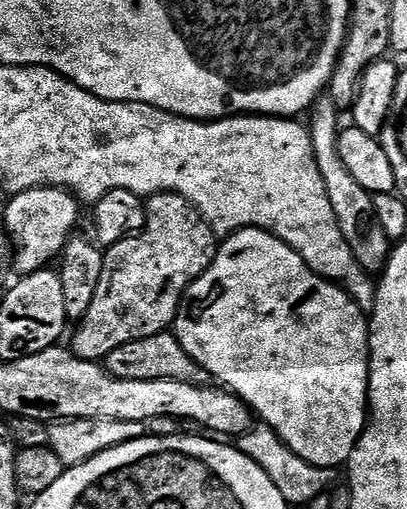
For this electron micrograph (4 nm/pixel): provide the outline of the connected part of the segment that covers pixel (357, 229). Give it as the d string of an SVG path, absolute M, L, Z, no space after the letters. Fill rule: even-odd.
M322 95L317 98L308 117L307 128L313 144L313 157L323 175L323 183L327 183L327 199L331 199L331 207L335 207L335 219L339 223L339 231L343 231L343 239L347 239L347 247L351 247L359 267L363 267L371 275L380 274L389 259L391 242L381 225L371 223L371 215L375 211L373 194L359 187L359 183L351 179L351 171L347 171L347 167L341 162L339 124L337 125L339 110L332 99Z

